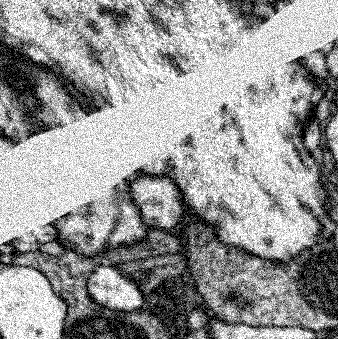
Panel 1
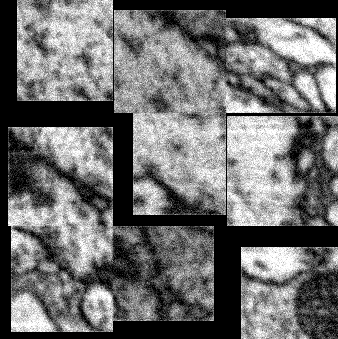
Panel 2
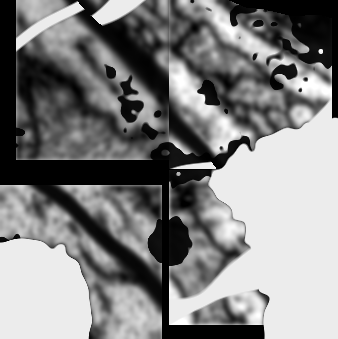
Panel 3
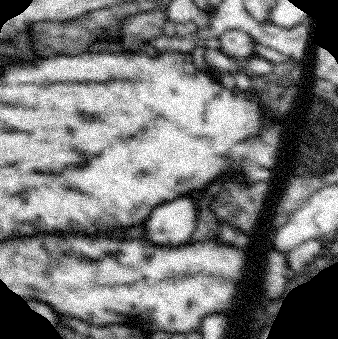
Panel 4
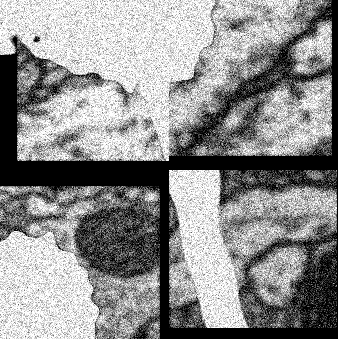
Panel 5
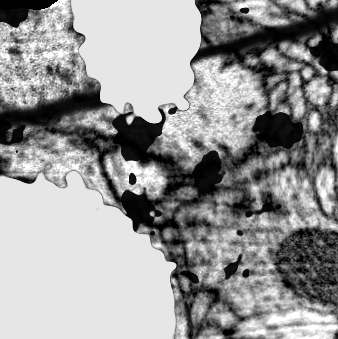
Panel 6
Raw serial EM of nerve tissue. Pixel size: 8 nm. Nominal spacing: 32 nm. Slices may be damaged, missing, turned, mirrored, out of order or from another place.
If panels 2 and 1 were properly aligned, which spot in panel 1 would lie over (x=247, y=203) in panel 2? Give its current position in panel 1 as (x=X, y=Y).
(x=265, y=192)

